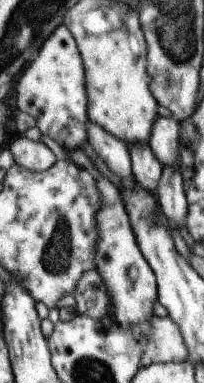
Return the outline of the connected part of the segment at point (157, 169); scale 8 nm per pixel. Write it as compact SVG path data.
M144 142L132 144L130 147L125 143L125 146L131 163L131 177L146 191L154 194L161 174L161 163Z

